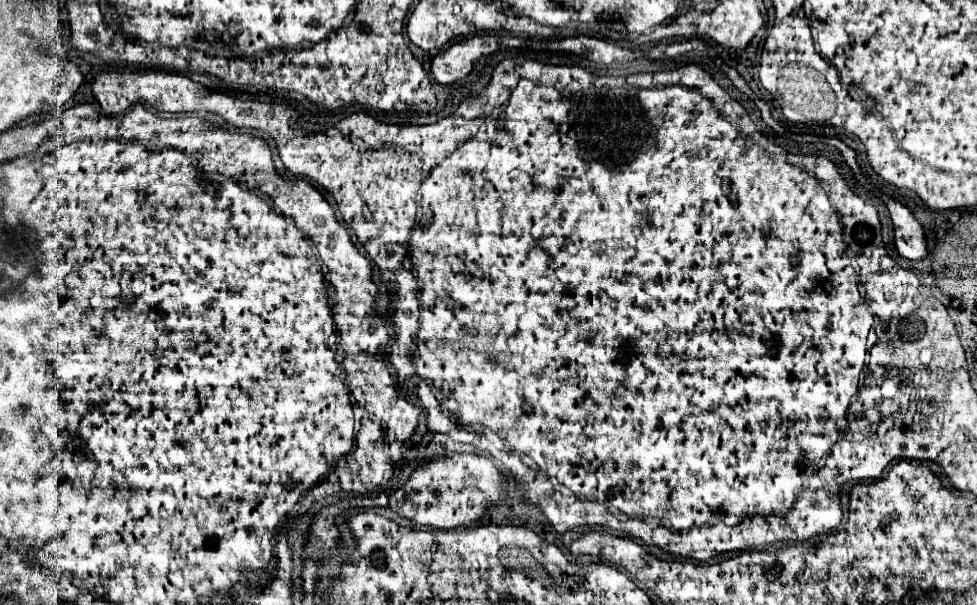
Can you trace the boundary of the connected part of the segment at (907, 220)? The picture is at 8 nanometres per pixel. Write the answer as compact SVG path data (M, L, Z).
M889 198L886 206L894 222L894 242L898 254L908 260L926 258L928 256L926 236L920 222L914 218L914 214L894 198Z

